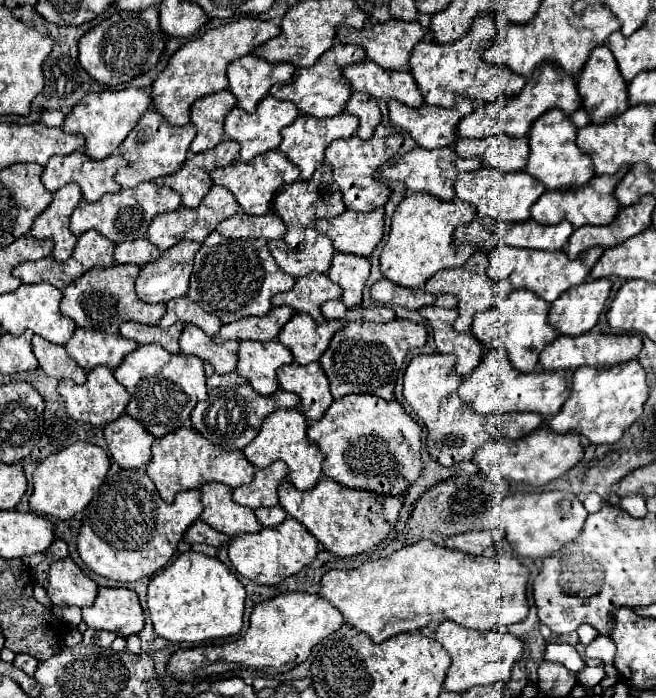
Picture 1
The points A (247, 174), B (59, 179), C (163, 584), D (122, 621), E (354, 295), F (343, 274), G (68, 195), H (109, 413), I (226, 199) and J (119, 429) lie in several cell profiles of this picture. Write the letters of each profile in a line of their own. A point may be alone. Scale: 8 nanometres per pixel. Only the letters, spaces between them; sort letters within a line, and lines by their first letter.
A
B
C
D
E F
G
H
I
J

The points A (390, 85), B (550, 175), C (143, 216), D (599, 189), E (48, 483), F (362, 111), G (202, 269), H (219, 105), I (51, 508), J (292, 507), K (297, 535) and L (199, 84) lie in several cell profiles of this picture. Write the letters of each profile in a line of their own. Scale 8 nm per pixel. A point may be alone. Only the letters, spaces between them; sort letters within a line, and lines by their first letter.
A
B
C
D
E I
F
G
H
J
K
L

